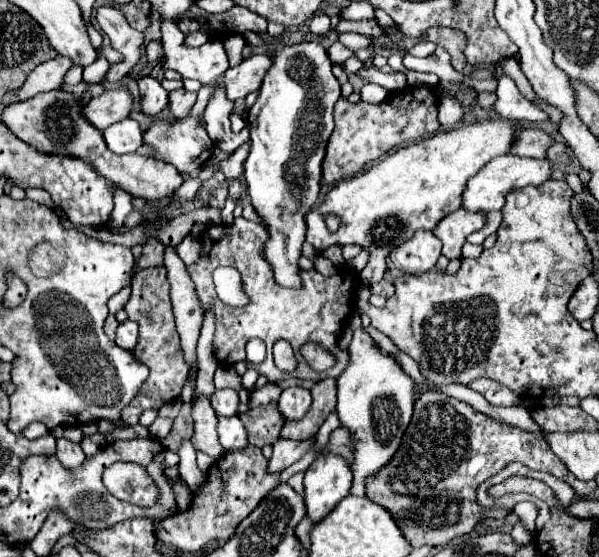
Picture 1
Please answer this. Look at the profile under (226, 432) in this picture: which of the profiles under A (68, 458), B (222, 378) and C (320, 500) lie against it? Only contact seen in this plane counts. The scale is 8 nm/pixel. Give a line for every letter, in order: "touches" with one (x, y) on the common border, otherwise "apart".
A: apart
B: apart
C: apart

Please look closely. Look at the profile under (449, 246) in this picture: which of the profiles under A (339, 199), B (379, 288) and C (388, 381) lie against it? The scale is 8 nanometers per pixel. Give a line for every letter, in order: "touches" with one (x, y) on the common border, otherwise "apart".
A: touches (446, 215)
B: apart
C: apart

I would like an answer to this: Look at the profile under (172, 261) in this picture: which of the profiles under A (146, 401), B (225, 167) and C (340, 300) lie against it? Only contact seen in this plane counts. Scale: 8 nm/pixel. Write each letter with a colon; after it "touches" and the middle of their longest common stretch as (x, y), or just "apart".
A: touches (174, 319)
B: apart
C: touches (194, 288)

